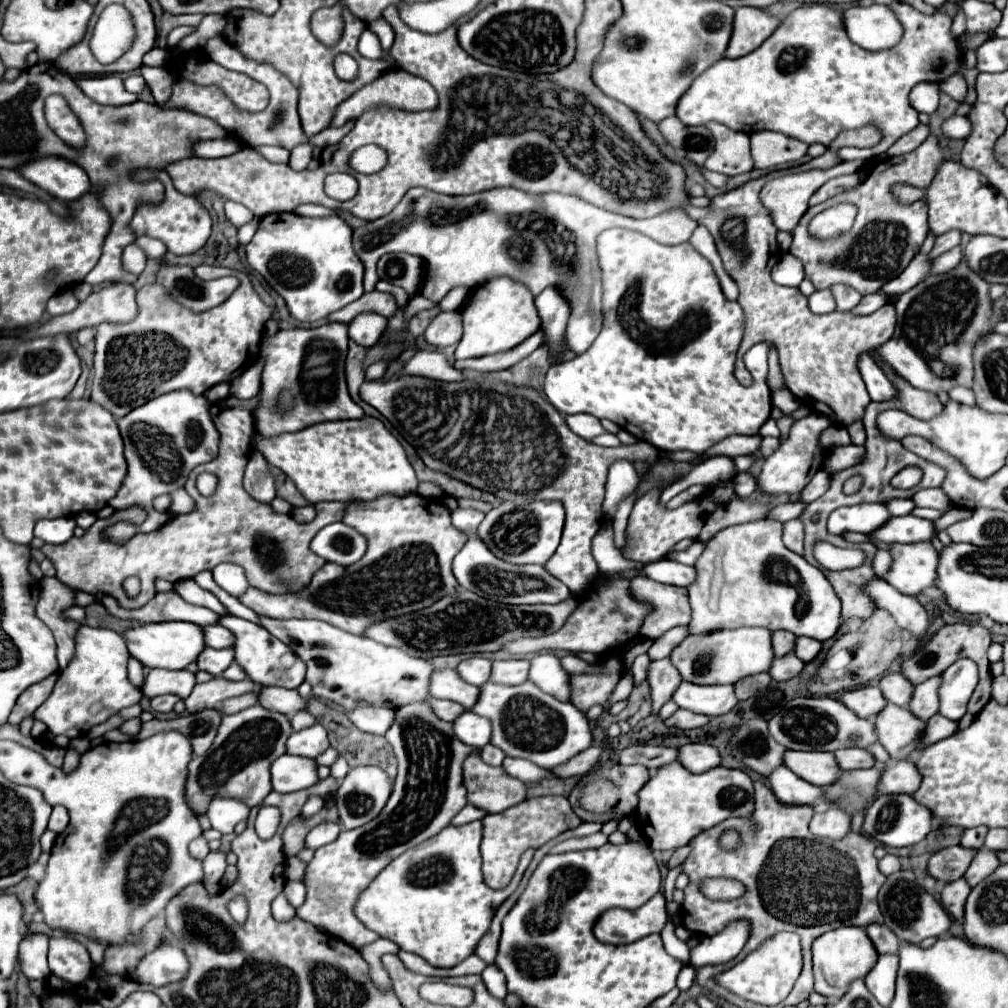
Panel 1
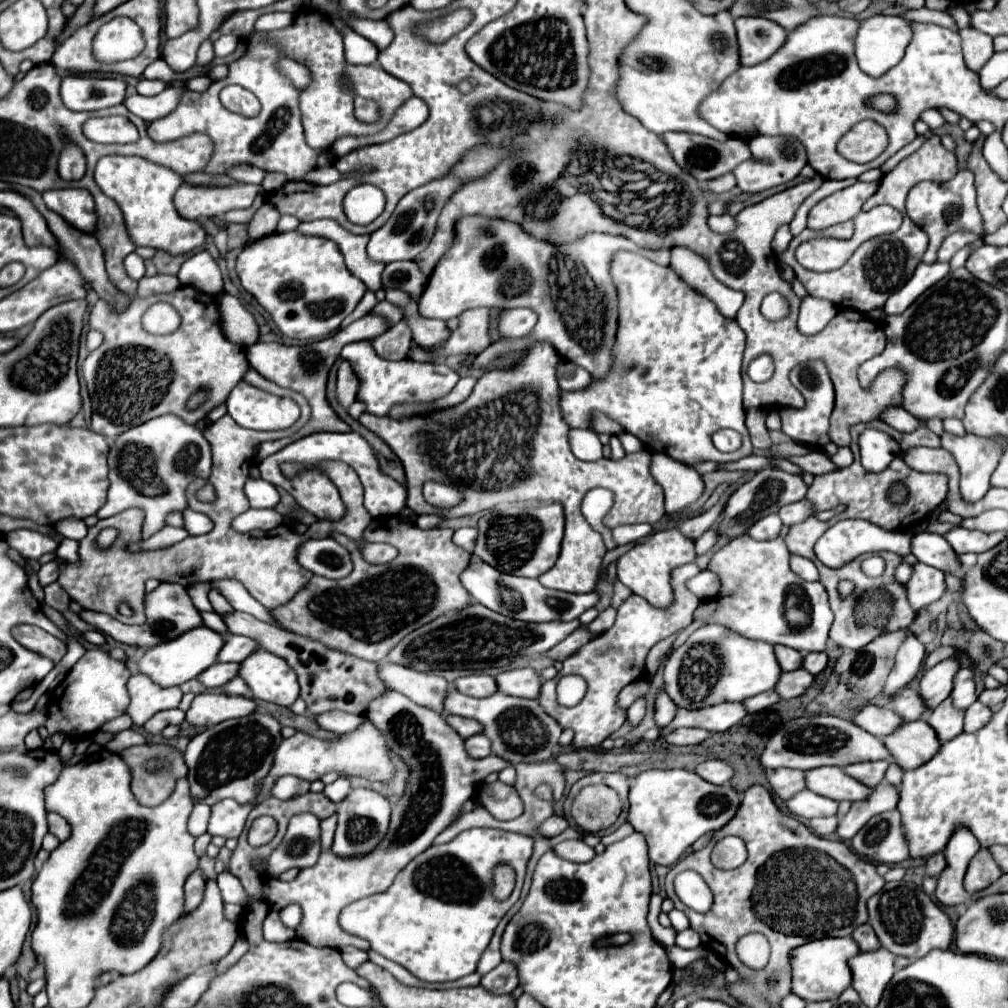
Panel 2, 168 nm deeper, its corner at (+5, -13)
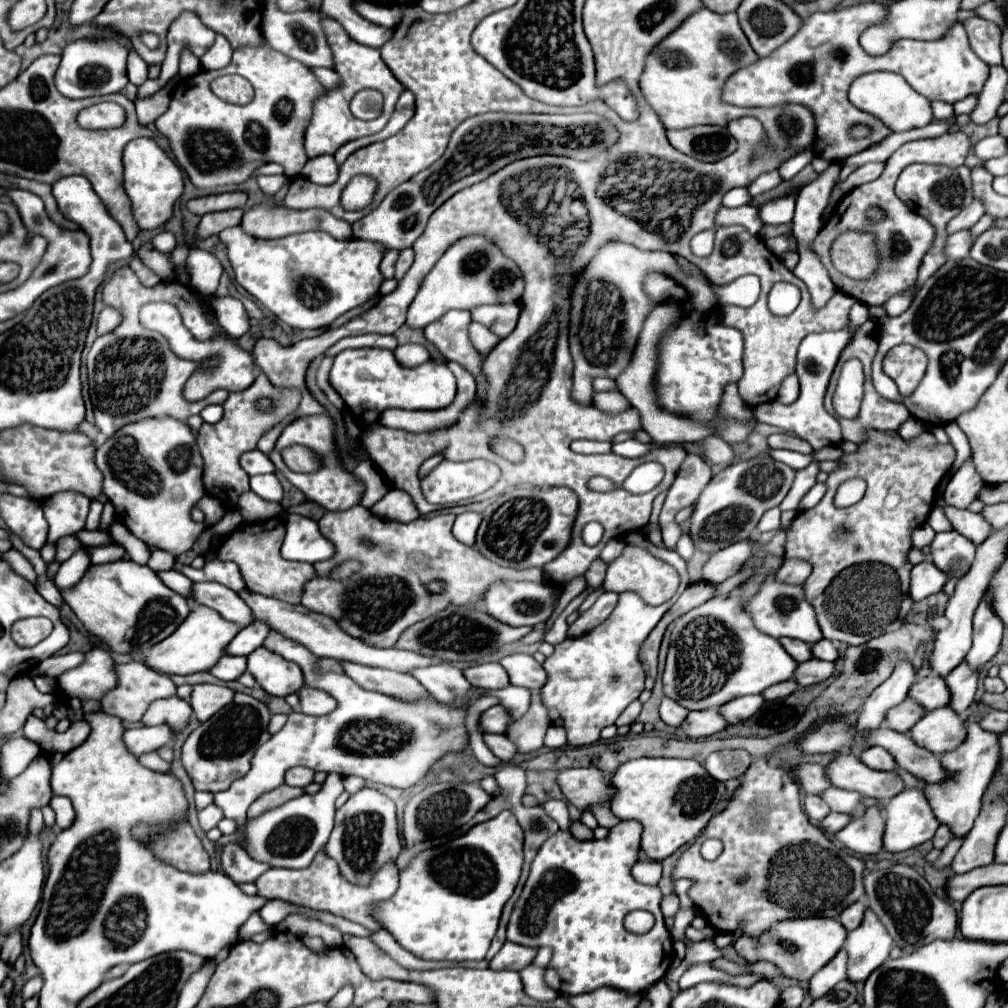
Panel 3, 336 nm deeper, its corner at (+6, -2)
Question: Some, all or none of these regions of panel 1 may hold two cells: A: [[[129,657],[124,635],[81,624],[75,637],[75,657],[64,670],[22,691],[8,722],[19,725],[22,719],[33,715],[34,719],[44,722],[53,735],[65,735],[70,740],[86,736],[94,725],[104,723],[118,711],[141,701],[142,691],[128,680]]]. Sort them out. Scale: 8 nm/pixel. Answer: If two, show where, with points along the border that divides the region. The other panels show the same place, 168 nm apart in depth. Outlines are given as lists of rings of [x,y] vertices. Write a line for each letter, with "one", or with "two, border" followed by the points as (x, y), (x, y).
A: two, border (57, 674), (53, 688), (35, 708), (33, 714)

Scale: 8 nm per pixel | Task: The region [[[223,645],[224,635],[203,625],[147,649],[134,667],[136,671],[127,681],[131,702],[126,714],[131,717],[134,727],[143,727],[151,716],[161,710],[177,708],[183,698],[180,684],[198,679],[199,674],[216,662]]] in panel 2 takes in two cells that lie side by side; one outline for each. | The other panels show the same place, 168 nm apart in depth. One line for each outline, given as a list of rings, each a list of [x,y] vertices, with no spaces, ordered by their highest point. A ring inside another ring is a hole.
[[[205,625],[198,626],[173,640],[161,642],[147,649],[134,668],[136,672],[149,676],[158,686],[164,688],[180,686],[187,681],[198,679],[199,674],[202,674],[208,666],[212,666],[223,645],[223,634],[218,634]]]
[[[136,671],[127,681],[127,690],[131,702],[126,714],[136,728],[143,727],[151,716],[161,710],[177,708],[183,698],[180,686],[158,686],[149,676]]]

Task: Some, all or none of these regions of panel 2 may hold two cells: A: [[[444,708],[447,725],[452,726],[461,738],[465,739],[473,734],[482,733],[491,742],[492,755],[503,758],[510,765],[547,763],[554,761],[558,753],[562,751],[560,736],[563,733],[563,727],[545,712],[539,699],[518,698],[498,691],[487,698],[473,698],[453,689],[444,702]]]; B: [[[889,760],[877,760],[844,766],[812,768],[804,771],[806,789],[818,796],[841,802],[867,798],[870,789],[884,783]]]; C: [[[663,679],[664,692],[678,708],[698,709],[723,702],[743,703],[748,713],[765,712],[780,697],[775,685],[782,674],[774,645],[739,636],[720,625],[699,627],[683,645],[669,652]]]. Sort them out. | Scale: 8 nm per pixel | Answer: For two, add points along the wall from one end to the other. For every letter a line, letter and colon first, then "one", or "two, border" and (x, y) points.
A: two, border (444, 713), (453, 713), (474, 719), (481, 726), (482, 732)
B: two, border (844, 769), (847, 774), (863, 783), (869, 789)
C: two, border (774, 689), (767, 689), (753, 694), (747, 697), (743, 703)

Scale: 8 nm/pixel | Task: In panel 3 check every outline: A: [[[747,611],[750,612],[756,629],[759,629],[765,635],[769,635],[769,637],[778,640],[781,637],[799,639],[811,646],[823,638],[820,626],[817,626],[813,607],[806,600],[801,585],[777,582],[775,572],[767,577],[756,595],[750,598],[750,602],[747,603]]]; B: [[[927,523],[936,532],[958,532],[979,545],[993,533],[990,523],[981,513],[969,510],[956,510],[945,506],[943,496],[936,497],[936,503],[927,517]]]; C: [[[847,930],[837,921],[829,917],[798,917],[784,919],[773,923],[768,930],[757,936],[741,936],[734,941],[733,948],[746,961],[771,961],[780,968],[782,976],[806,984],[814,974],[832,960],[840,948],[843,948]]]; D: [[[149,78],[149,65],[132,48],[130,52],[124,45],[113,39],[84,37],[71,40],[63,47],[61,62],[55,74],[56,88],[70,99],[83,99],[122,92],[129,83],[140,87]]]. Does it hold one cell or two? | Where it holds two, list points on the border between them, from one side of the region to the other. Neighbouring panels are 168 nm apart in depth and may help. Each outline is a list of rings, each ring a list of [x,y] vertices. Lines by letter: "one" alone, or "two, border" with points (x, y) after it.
A: one
B: two, border (935, 503), (942, 509), (952, 531)
C: one
D: two, border (129, 52), (126, 55), (126, 73), (129, 81)

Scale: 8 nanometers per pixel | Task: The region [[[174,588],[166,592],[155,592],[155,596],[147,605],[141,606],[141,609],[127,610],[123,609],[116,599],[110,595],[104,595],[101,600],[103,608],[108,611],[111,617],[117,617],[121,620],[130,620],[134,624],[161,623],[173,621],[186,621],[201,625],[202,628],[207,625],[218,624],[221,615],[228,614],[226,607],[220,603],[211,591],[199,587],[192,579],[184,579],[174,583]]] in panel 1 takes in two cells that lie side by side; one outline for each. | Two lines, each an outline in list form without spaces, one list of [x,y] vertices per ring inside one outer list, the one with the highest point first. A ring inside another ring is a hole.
[[[194,578],[178,581],[174,583],[173,587],[190,604],[207,607],[207,609],[214,611],[219,616],[229,612],[211,591],[199,587]]]
[[[175,588],[166,592],[155,592],[155,596],[147,605],[141,609],[123,609],[116,599],[110,595],[104,595],[101,600],[103,608],[108,611],[111,617],[121,620],[130,620],[134,624],[161,623],[173,621],[186,621],[201,625],[218,624],[220,616],[214,611],[194,604],[190,604],[183,599]]]

